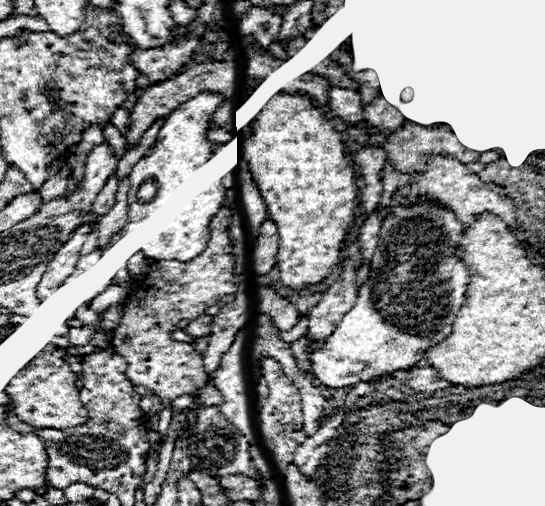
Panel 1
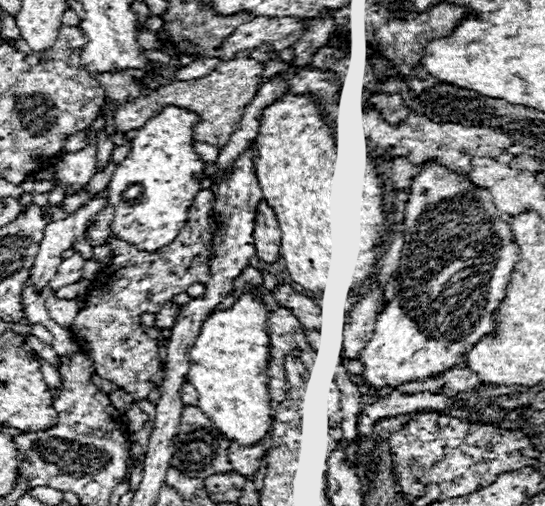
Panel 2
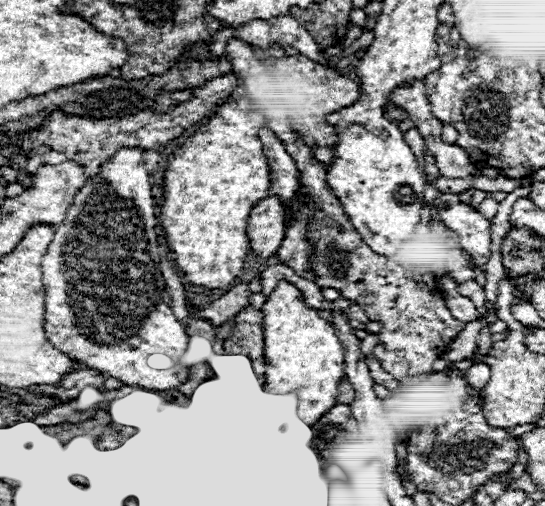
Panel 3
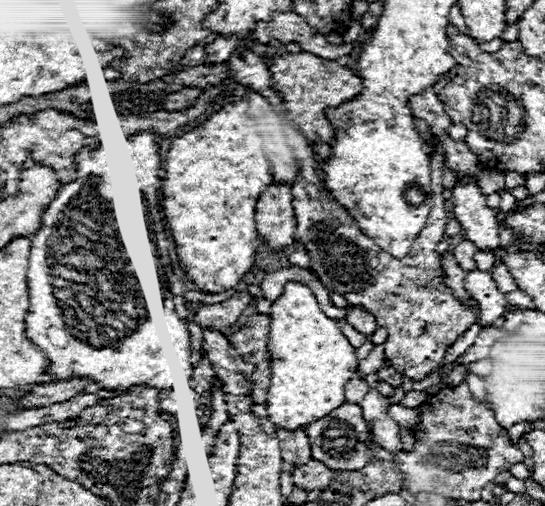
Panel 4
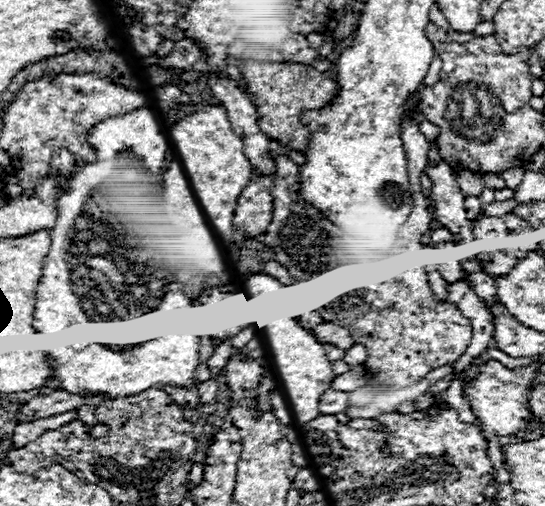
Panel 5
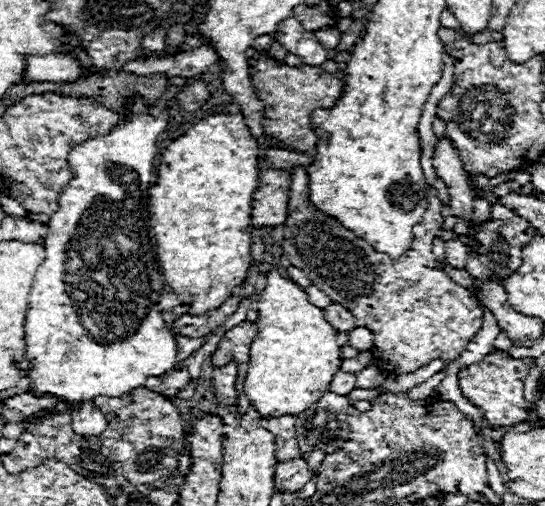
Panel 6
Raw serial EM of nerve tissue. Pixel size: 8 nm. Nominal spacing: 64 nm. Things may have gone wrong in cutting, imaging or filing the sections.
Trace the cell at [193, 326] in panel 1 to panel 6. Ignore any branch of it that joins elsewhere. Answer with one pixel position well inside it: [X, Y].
[342, 320]

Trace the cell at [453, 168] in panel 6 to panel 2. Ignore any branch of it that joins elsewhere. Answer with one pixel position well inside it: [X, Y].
[66, 233]

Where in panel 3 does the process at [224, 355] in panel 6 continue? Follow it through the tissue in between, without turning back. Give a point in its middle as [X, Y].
[246, 342]

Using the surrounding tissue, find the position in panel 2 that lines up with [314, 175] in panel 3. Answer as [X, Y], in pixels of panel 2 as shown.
[223, 169]

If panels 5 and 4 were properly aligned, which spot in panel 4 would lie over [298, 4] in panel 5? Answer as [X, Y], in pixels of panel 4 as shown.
[315, 0]

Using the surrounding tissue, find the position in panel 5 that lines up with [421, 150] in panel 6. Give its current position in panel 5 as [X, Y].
[409, 150]

